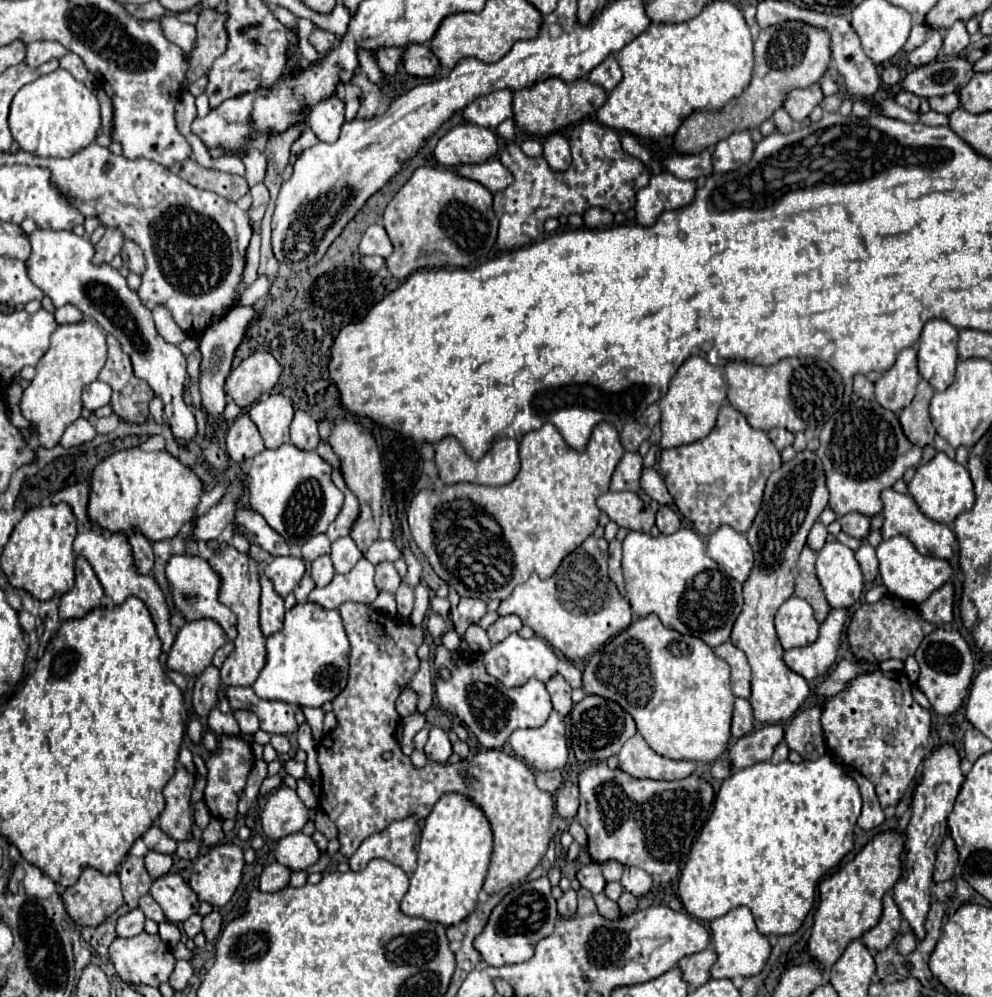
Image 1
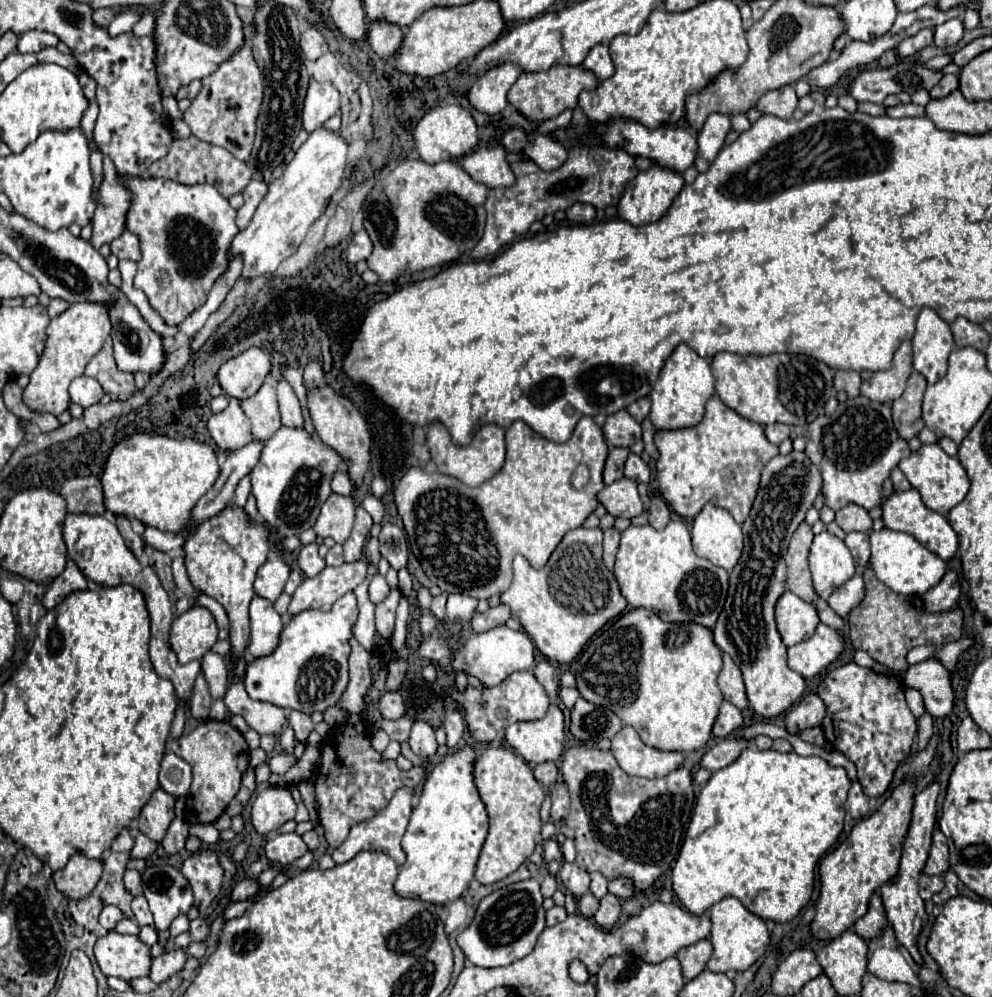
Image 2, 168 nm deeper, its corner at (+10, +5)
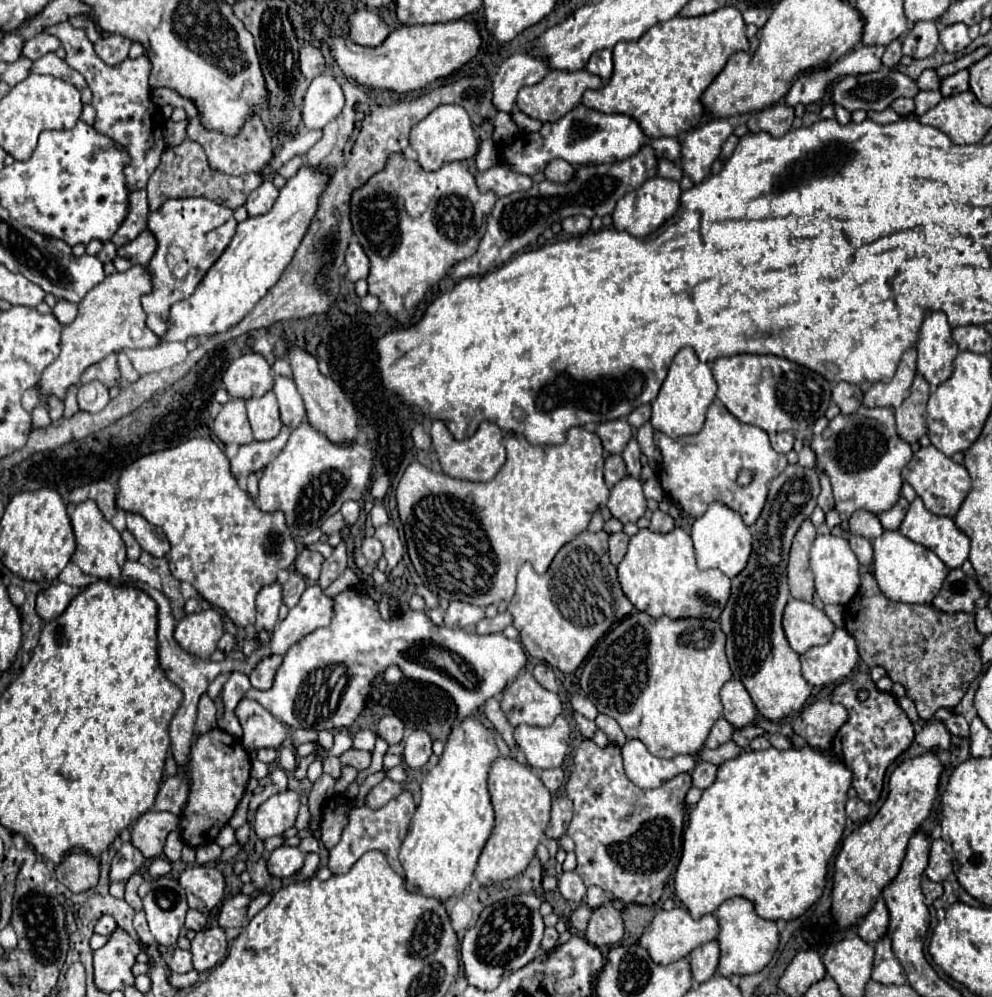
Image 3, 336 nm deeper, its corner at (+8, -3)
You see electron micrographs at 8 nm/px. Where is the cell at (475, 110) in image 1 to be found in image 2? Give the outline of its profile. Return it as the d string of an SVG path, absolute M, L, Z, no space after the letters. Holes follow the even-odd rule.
M501 63L483 73L469 89L471 105L491 117L499 115L507 107L507 91L513 87L523 69L515 63Z

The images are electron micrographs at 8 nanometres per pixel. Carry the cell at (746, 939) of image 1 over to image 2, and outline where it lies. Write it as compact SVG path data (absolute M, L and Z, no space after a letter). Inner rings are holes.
M725 897L719 903L711 907L711 943L713 943L713 955L707 963L707 969L715 973L727 973L729 969L733 971L743 971L749 969L767 949L769 945L769 931L767 925L761 917L753 915L743 907L743 903L735 897Z

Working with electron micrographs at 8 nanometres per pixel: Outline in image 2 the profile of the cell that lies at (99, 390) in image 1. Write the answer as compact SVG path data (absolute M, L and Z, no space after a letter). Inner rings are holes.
M87 375L77 377L77 379L71 383L69 393L71 393L71 401L79 403L81 407L95 405L95 403L99 403L101 397L103 397L103 389L101 389L99 381L93 379L93 377L87 377Z

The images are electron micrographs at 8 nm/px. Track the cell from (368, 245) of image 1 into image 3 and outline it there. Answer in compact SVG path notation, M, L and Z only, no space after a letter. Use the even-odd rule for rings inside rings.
M351 243L345 255L345 265L347 265L347 279L349 281L359 281L369 275L369 259L359 243Z

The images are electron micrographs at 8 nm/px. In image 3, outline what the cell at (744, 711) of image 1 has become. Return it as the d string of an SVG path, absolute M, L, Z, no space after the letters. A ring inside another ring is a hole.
M719 719L715 725L713 725L713 729L711 729L711 733L709 733L709 739L707 739L707 747L709 749L715 749L715 747L719 747L719 745L723 745L723 743L727 743L727 741L731 741L731 735L733 735L733 731L735 731L735 727L727 721L727 719Z

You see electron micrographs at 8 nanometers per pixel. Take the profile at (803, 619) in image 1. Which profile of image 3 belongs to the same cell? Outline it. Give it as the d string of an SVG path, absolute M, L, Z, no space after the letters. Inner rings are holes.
M791 599L783 613L783 629L795 653L805 653L811 647L825 645L835 631L829 617L811 603Z

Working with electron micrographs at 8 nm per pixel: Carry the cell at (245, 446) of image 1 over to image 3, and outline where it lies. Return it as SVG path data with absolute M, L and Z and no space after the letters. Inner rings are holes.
M233 399L223 405L221 413L213 421L213 433L223 445L227 443L245 445L253 441L253 433L249 431L249 421L247 421L243 399Z

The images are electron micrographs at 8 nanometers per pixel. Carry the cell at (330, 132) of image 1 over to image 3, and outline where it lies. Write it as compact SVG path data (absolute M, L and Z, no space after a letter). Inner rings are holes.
M317 77L311 81L303 99L303 123L307 129L323 129L335 121L343 109L343 91L333 77Z

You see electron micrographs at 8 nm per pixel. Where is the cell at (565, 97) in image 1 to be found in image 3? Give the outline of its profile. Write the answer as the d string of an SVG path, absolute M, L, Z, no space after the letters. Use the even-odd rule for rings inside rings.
M555 69L555 71L549 71L541 83L523 87L517 95L517 107L531 119L537 119L541 123L553 123L553 121L561 119L565 113L569 113L573 107L577 107L581 103L581 95L587 89L599 89L599 87L603 87L603 81L585 69L573 71L573 73Z

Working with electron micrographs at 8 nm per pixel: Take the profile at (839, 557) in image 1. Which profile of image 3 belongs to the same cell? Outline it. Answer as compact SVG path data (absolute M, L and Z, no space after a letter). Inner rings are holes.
M817 535L815 545L811 547L811 571L815 575L815 593L827 603L849 603L859 589L859 563L849 543L835 535Z

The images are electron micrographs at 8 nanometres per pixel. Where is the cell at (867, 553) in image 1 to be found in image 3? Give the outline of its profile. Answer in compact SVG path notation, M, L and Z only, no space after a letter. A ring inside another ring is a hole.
M853 535L849 539L849 545L853 549L853 553L857 555L859 563L861 565L869 565L873 561L873 547L871 547L871 541L867 541L865 537L859 537L859 535Z

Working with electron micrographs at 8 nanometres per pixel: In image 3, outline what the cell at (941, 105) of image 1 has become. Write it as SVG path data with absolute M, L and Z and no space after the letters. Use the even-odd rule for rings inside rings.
M959 71L951 77L945 77L941 83L941 95L943 97L951 97L957 93L963 93L969 89L969 73L967 71Z

